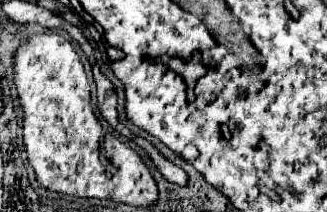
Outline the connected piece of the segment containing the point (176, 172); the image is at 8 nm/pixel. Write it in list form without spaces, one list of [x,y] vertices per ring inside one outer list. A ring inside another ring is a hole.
[[[133,136],[133,142],[135,142],[137,146],[141,146],[141,148],[149,154],[149,158],[151,158],[153,164],[155,164],[155,168],[161,172],[161,176],[163,176],[165,180],[169,180],[169,182],[173,182],[173,184],[177,184],[177,186],[185,186],[185,184],[187,184],[187,174],[185,174],[179,166],[175,166],[175,164],[171,164],[167,158],[163,158],[163,156],[159,154],[159,150],[157,150],[151,142],[147,142],[145,138],[139,138],[139,136]]]

